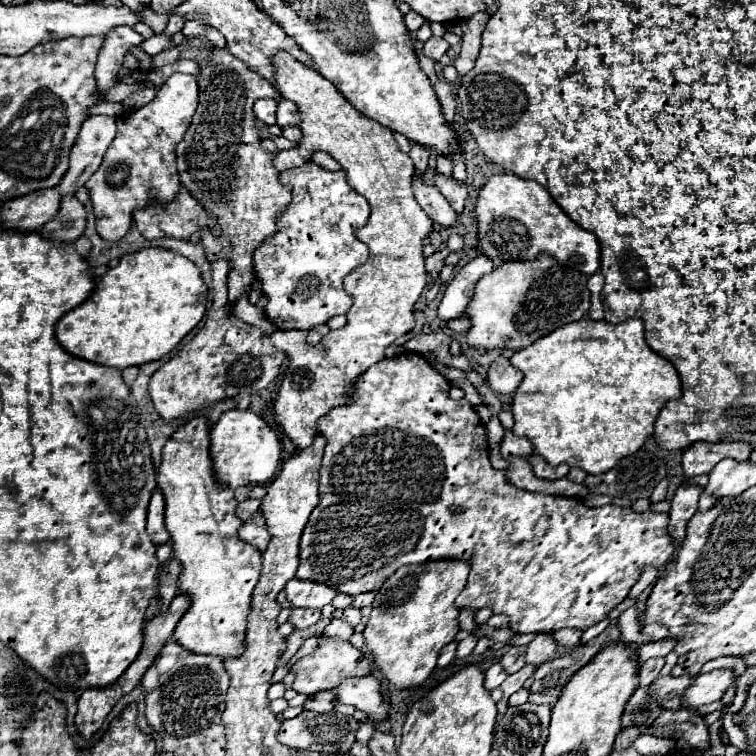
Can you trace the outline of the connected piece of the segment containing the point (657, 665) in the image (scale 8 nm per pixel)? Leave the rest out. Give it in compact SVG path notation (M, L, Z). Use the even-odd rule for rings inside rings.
M649 659L649 661L645 661L641 665L641 669L639 669L639 685L641 687L649 687L651 681L655 681L659 677L659 673L663 669L663 663L665 663L663 659Z

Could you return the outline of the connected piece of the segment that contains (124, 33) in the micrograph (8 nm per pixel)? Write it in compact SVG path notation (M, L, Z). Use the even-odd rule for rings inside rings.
M133 27L115 29L115 33L105 37L105 43L99 53L97 67L95 67L95 79L97 79L97 89L99 89L97 95L101 97L101 101L107 93L107 89L119 81L117 73L123 67L123 57L127 53L127 49L131 45L139 45L141 41L143 41L143 37Z

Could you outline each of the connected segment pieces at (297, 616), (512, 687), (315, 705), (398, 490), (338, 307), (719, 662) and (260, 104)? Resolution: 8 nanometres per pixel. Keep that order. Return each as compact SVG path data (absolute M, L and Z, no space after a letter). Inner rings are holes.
M293 609L289 623L293 623L297 629L307 629L311 625L315 625L321 617L319 609Z
M525 665L525 667L519 669L517 673L507 675L507 679L501 683L501 691L503 691L503 695L505 695L505 697L511 697L517 689L523 687L525 679L527 679L529 675L533 675L533 673L535 673L535 667L533 667L533 665Z
M319 691L319 693L309 695L303 707L309 711L315 711L315 713L325 713L335 707L335 697L331 691Z
M403 351L397 357L381 359L377 365L369 367L361 373L353 387L349 389L351 397L347 403L335 405L329 413L325 413L317 421L317 429L325 435L327 447L323 453L323 463L319 471L319 505L313 509L303 535L301 535L301 563L297 569L297 579L307 579L315 583L329 585L337 593L345 595L359 595L367 591L379 591L391 571L397 571L401 565L421 565L433 559L453 559L453 561L467 561L471 565L469 581L463 593L457 597L457 607L469 609L483 609L489 607L493 613L505 613L509 617L509 627L513 633L555 633L565 627L573 627L579 631L589 629L591 625L607 619L611 609L615 609L621 601L627 599L631 587L639 581L645 567L663 567L673 551L675 543L667 537L669 515L645 511L637 513L631 507L617 507L617 505L603 505L603 507L587 507L577 497L559 497L559 495L543 495L531 493L515 487L507 471L499 471L491 467L489 451L487 451L487 435L485 425L481 423L475 409L469 405L467 399L453 401L449 397L449 381L431 367L431 363L411 351Z
M305 161L301 167L281 171L279 183L291 189L293 199L283 217L279 217L279 233L255 251L255 279L261 283L261 293L267 297L263 313L277 329L311 331L315 325L327 323L327 319L347 313L347 307L351 307L351 297L343 291L343 279L369 257L367 245L357 241L355 231L367 223L371 207L363 195L347 185L343 171L325 171L311 161Z
M723 657L723 659L715 659L715 661L709 661L707 665L703 665L701 673L705 671L713 671L713 669L731 669L735 677L743 675L747 671L747 665L741 657Z
M257 99L253 105L253 111L255 111L257 119L261 119L265 125L275 125L277 99Z

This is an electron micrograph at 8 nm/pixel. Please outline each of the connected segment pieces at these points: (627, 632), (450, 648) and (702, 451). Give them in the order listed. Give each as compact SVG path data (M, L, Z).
M627 609L619 617L619 631L621 631L621 641L623 643L633 643L633 645L643 645L647 643L647 637L639 633L639 623L637 623L637 609Z
M451 641L447 647L443 647L443 653L439 655L439 667L447 667L455 659L457 651L457 641Z
M699 441L691 445L691 449L683 451L683 473L687 479L697 475L707 475L721 459L735 459L735 461L747 461L751 455L749 445L739 443L705 443Z

